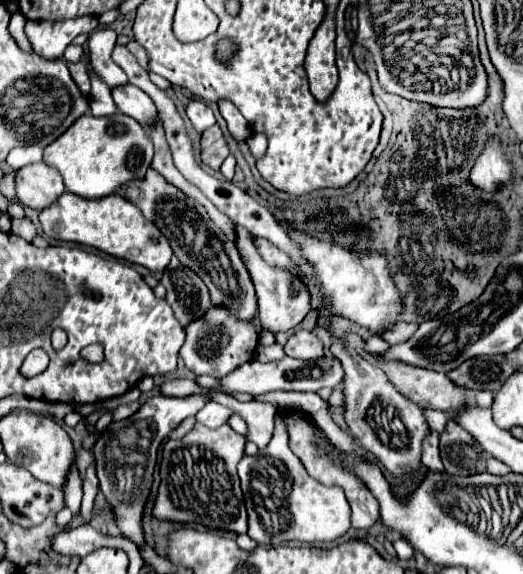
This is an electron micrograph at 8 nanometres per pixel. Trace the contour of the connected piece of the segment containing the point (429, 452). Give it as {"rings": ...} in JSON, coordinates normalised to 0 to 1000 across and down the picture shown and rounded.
{"rings":[[[822,749],[818,760],[811,763],[811,774],[807,774],[807,808],[822,819],[834,819],[834,822],[845,822],[849,812],[841,805],[841,787],[837,787],[837,753],[834,749]]]}

